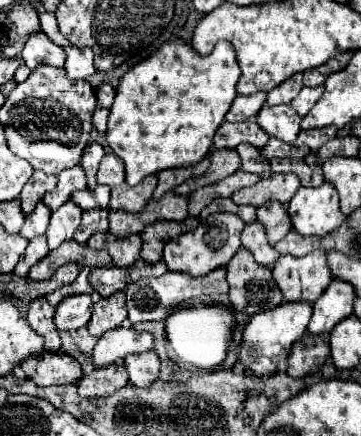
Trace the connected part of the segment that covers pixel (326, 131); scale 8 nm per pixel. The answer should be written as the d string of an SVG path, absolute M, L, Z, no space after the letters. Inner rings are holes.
M321 127L321 129L315 129L315 131L301 131L301 133L297 135L295 145L297 145L297 147L307 145L311 151L317 151L323 143L331 141L331 139L335 137L335 133L337 133L335 127Z

